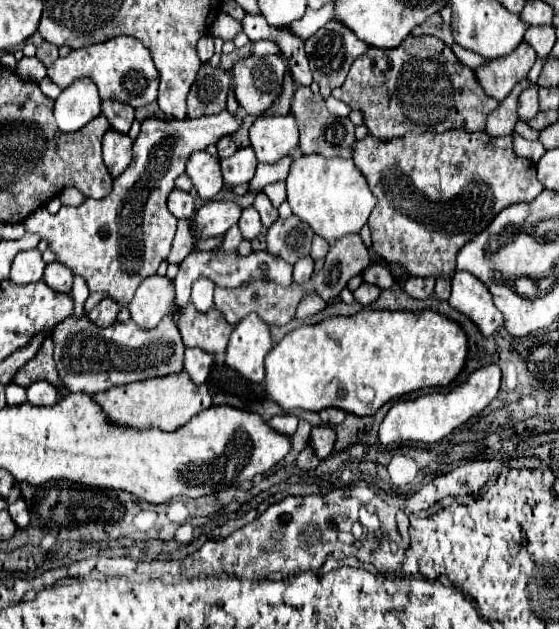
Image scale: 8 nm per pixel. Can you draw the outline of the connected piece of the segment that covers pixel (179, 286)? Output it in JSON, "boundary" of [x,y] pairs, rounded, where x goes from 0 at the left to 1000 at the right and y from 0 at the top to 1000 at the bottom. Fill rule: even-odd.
{"boundary":[[[413,359],[410,369],[399,378],[399,394],[392,401],[342,401],[324,420],[320,420],[320,432],[313,439],[313,477],[320,486],[327,486],[331,480],[338,480],[338,467],[342,467],[342,452],[356,442],[377,442],[388,455],[410,455],[410,458],[424,458],[442,445],[453,442],[481,442],[503,455],[517,455],[524,448],[524,420],[510,417],[506,410],[496,410],[481,401],[453,401],[445,407],[428,407],[420,401],[420,394],[428,391],[428,359]]]}

